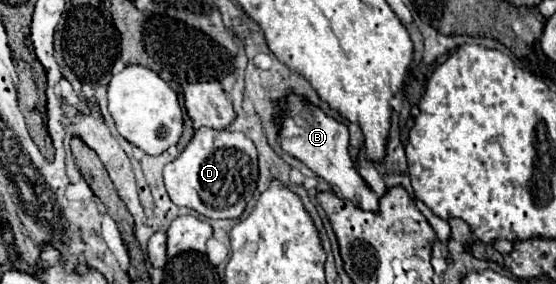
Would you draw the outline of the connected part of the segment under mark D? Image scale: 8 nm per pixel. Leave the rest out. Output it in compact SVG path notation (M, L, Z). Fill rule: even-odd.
M202 127L188 147L164 167L168 197L178 207L194 209L208 219L236 219L252 199L258 181L256 147L244 133Z

